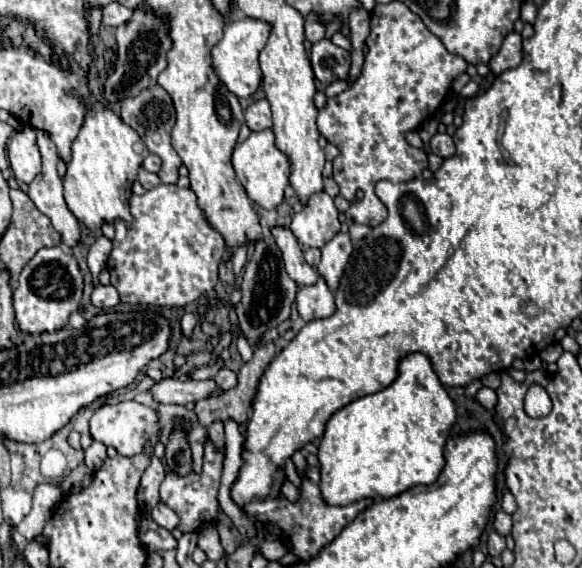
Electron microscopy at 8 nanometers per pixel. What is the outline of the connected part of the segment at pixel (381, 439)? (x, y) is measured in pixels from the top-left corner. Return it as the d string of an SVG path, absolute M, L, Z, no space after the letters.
M419 352L407 356L399 364L397 380L377 394L353 400L345 408L337 410L327 422L327 436L323 434L319 444L319 488L325 504L347 506L363 498L383 500L393 498L413 486L433 484L443 470L443 446L449 430L455 422L455 404L439 384L431 360Z

